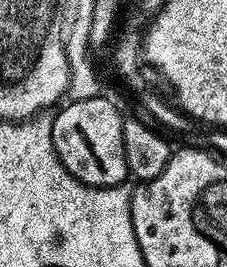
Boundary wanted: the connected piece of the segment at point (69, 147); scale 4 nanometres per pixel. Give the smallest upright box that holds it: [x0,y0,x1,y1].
[52,95,128,187]

